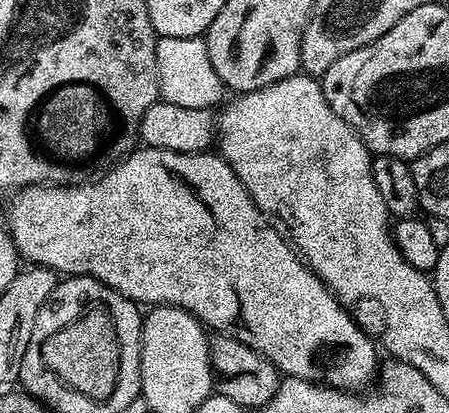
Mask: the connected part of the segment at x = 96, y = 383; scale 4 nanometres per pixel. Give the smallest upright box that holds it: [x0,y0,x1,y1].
[47,312,118,396]

